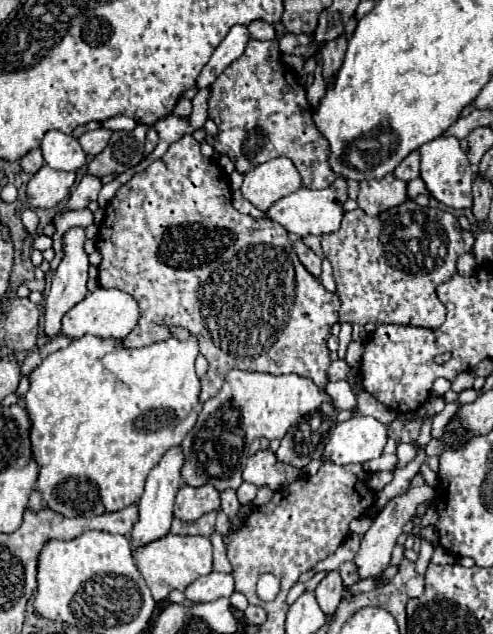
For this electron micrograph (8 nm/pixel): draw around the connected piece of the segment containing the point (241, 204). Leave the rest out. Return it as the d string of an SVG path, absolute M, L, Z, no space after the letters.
M240 190L234 192L234 208L236 208L238 212L242 212L242 214L250 214L250 216L254 216L254 218L264 216L262 210L258 210L256 206L252 206L252 204L250 204L242 194L240 194Z

